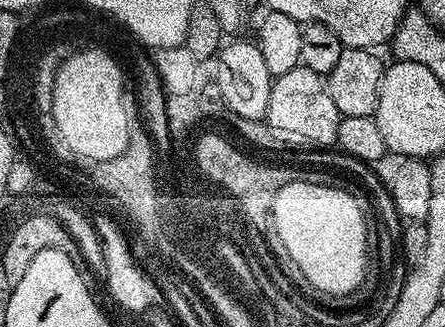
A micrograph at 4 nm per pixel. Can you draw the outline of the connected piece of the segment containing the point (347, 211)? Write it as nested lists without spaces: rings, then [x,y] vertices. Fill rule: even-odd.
[[[283,187],[274,197],[270,223],[277,227],[279,246],[292,258],[292,263],[304,274],[312,287],[324,295],[348,297],[348,287],[360,279],[364,268],[364,227],[356,203],[340,191],[324,191],[324,187]]]

